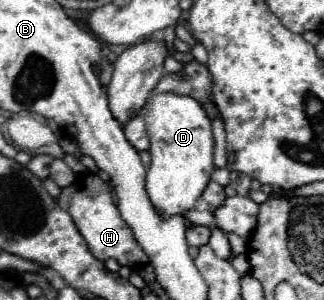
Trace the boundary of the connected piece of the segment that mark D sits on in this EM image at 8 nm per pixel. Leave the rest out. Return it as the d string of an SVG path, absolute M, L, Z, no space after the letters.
M152 90L150 100L148 100L148 114L144 116L146 120L146 130L150 136L150 154L152 154L152 162L148 166L148 174L146 174L146 192L156 208L156 212L162 218L170 218L176 214L184 214L188 210L192 210L196 206L198 196L202 196L204 188L210 182L210 174L214 172L214 162L212 162L212 154L214 154L214 138L212 138L212 126L210 120L202 108L200 102L192 100L190 96L178 96L178 94L156 94Z

